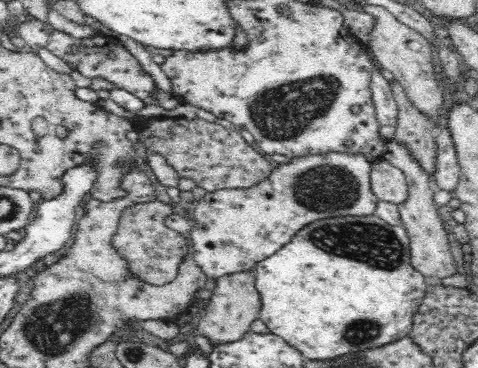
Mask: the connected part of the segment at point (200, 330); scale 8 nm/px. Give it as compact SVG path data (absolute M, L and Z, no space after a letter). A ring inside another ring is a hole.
M240 272L232 276L224 276L218 280L218 286L214 290L212 302L200 318L198 326L194 328L194 336L204 336L214 348L216 346L228 346L232 342L240 342L248 332L252 332L252 322L260 318L260 296L254 290L254 274Z

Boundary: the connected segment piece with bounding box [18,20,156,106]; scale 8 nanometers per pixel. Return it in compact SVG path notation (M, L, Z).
M38 20L20 24L18 36L26 40L26 50L36 52L40 48L48 48L52 54L56 54L58 58L66 60L80 74L84 74L88 78L98 78L98 76L106 78L106 80L114 82L118 88L128 90L128 92L136 94L138 98L144 98L144 102L148 102L148 106L154 102L154 98L152 98L152 90L156 88L154 80L144 74L140 64L132 58L132 54L116 40L110 40L106 36L92 36L92 38L84 38L84 40L74 40L68 34L62 34L62 32L54 30L50 24L46 26L46 24L38 22Z

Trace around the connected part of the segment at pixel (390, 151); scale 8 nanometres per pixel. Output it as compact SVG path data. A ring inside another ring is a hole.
M384 144L382 146L384 160L390 160L396 168L400 168L406 174L408 180L408 188L410 188L410 196L408 200L398 206L398 214L400 214L400 224L404 226L408 240L410 240L410 264L414 270L418 270L422 276L436 276L436 278L448 278L452 274L456 274L456 262L452 258L450 252L450 244L448 244L448 234L444 234L442 230L442 222L438 218L438 206L434 204L434 190L430 190L428 178L426 174L412 162L412 158L406 154L406 150L402 146L394 146L394 144Z

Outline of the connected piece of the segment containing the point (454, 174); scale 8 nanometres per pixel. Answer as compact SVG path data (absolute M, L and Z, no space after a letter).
M444 126L436 134L436 150L438 150L438 172L436 172L436 186L438 190L448 190L452 192L462 174L462 166L458 160L456 144L452 138L450 126Z

